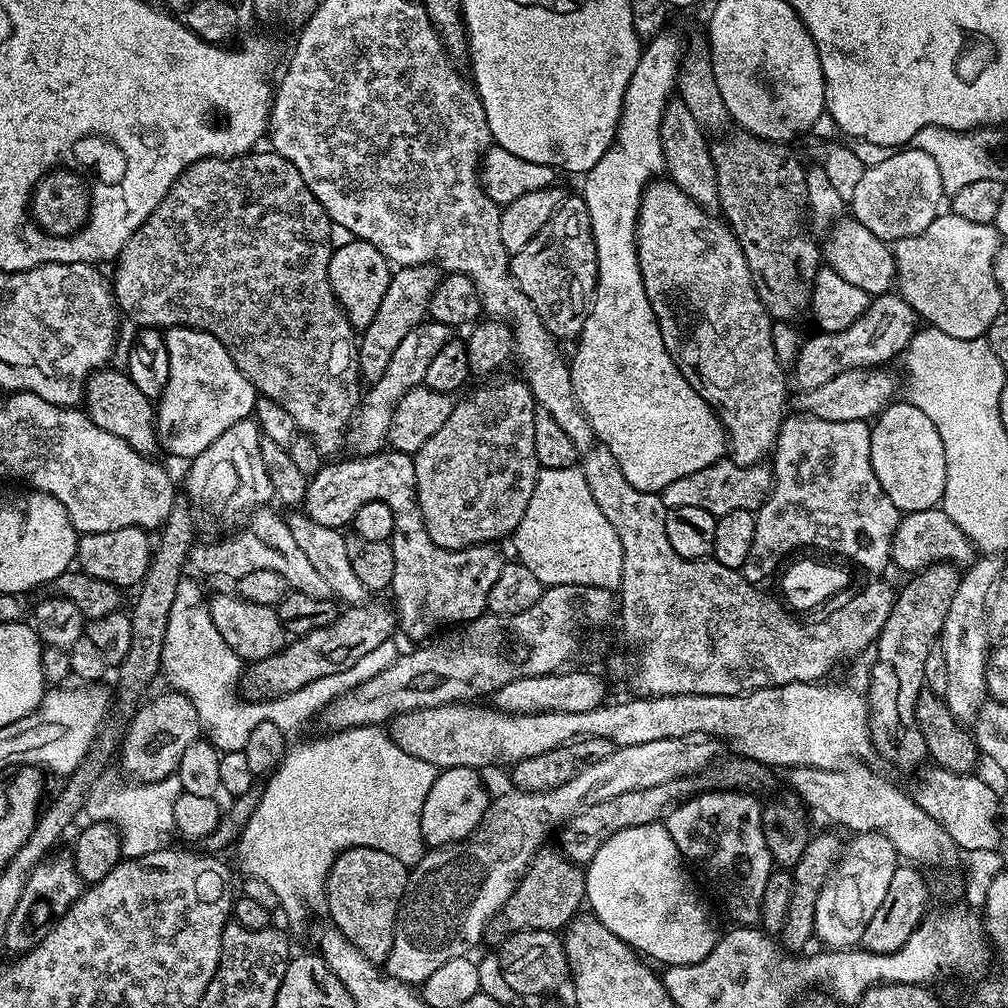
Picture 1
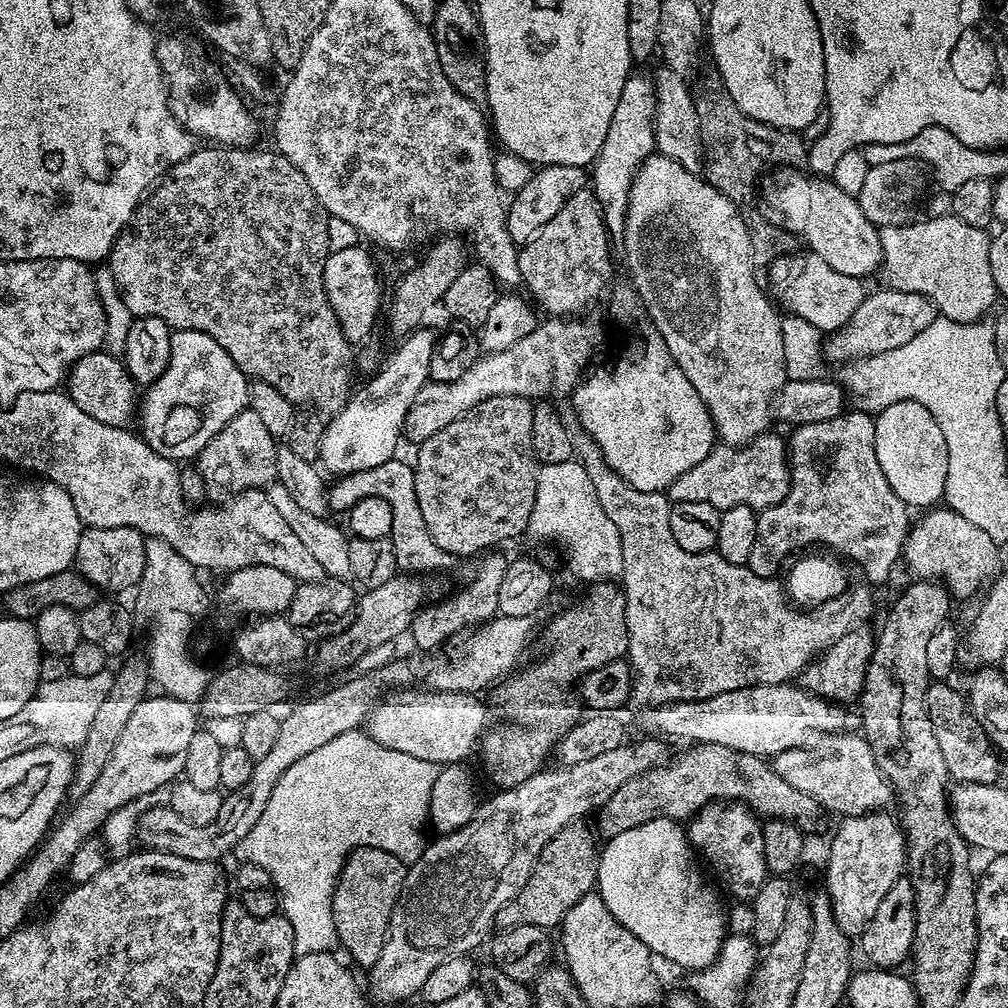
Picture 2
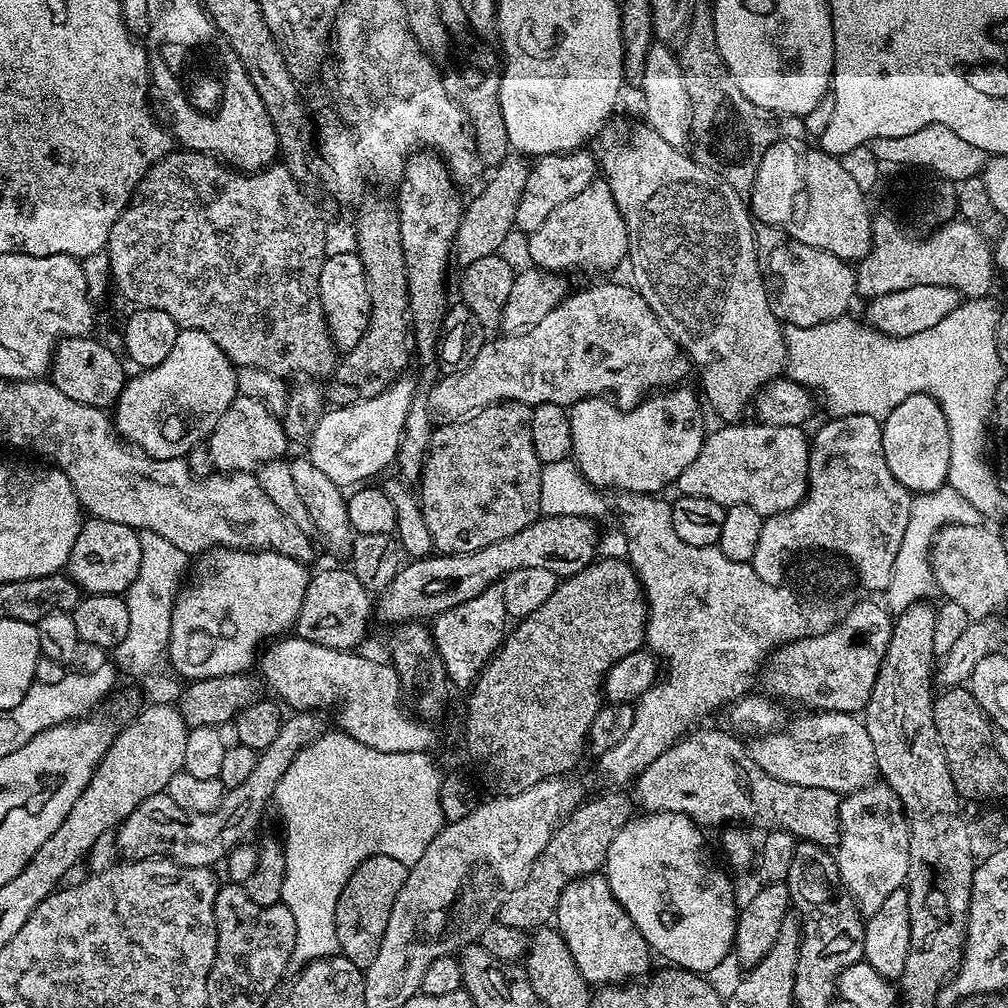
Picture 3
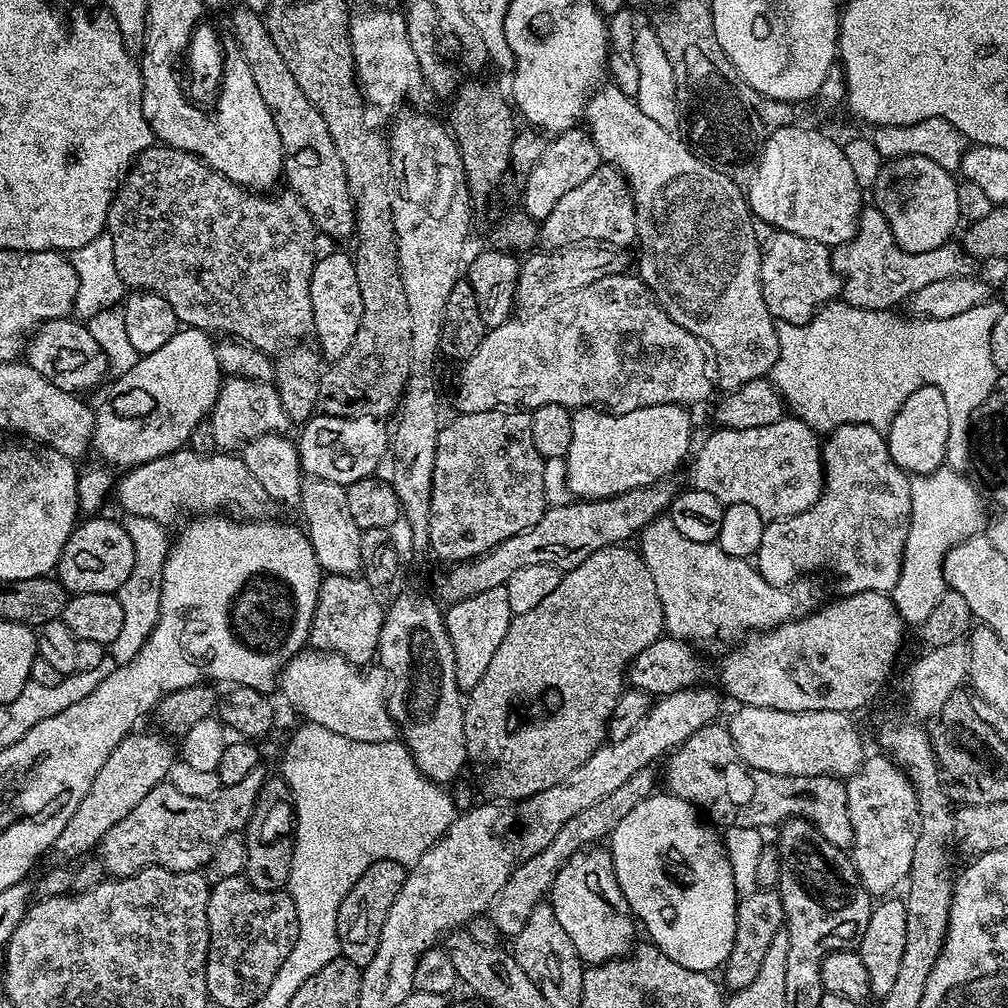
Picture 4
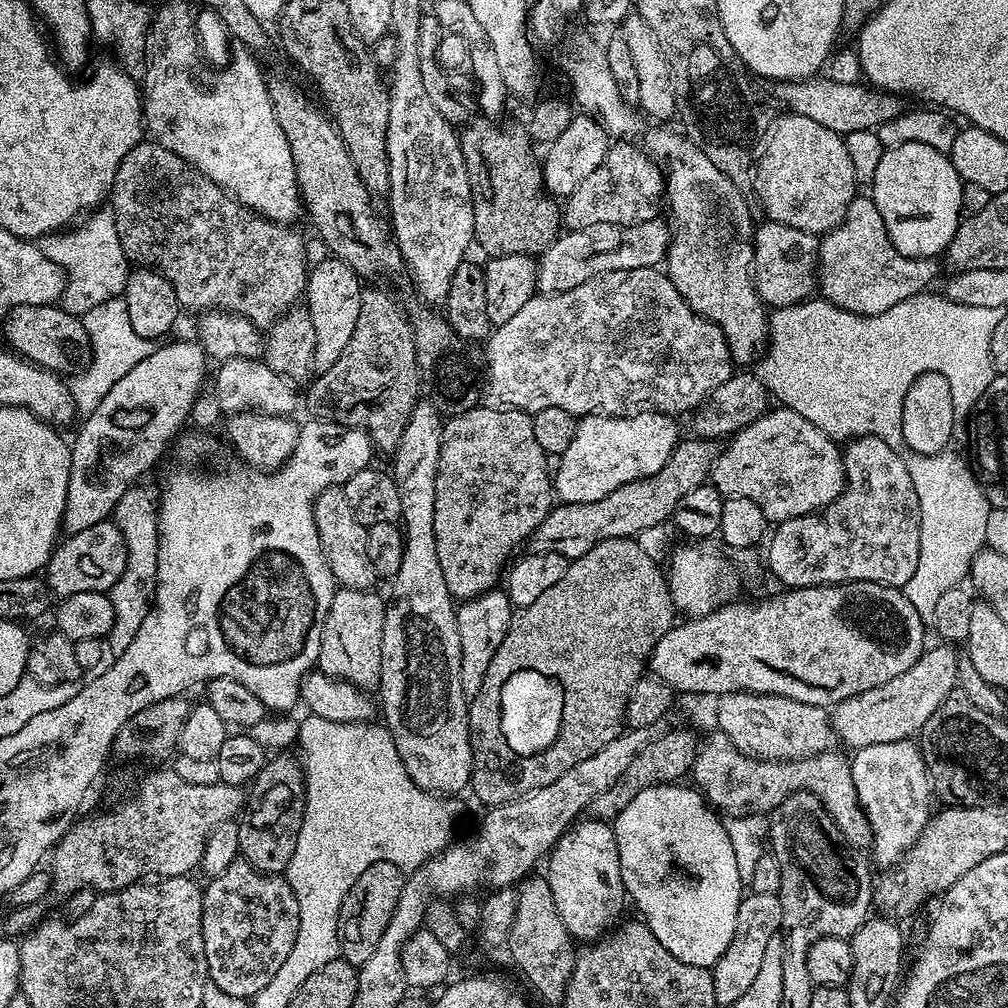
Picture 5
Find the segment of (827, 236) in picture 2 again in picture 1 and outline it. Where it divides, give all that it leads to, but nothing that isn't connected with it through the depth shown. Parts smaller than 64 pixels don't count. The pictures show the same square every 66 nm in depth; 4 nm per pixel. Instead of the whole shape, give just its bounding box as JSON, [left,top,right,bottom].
[822,218,897,297]

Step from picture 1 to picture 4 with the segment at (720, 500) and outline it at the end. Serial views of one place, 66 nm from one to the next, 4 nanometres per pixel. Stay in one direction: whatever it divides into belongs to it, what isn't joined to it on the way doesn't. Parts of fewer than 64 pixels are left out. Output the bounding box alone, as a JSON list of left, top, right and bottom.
[691,418,824,522]

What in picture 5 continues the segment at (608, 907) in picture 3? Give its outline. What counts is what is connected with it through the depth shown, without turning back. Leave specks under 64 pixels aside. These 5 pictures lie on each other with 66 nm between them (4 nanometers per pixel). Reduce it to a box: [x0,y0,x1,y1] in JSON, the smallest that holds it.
[546,818,626,941]

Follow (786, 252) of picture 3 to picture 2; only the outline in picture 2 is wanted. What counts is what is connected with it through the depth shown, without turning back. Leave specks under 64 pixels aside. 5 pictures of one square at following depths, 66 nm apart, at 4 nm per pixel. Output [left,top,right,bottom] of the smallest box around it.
[768,250,866,334]

